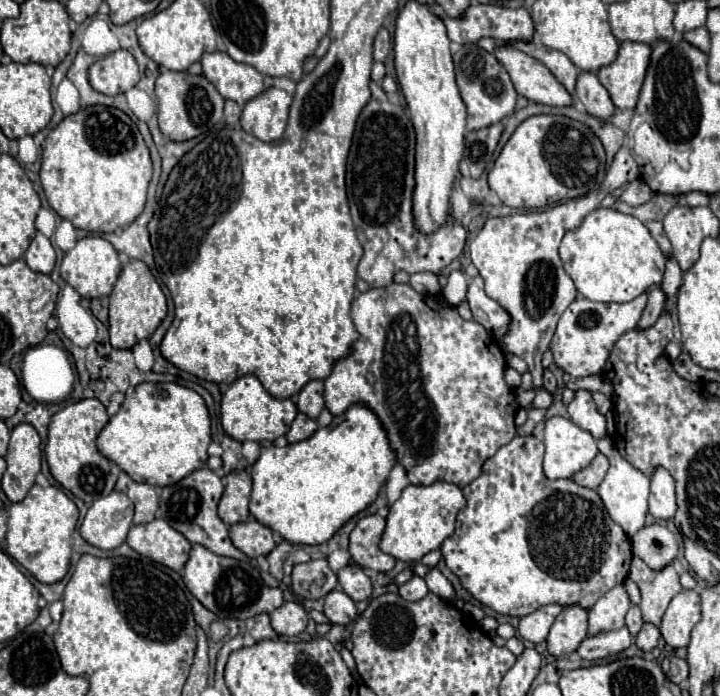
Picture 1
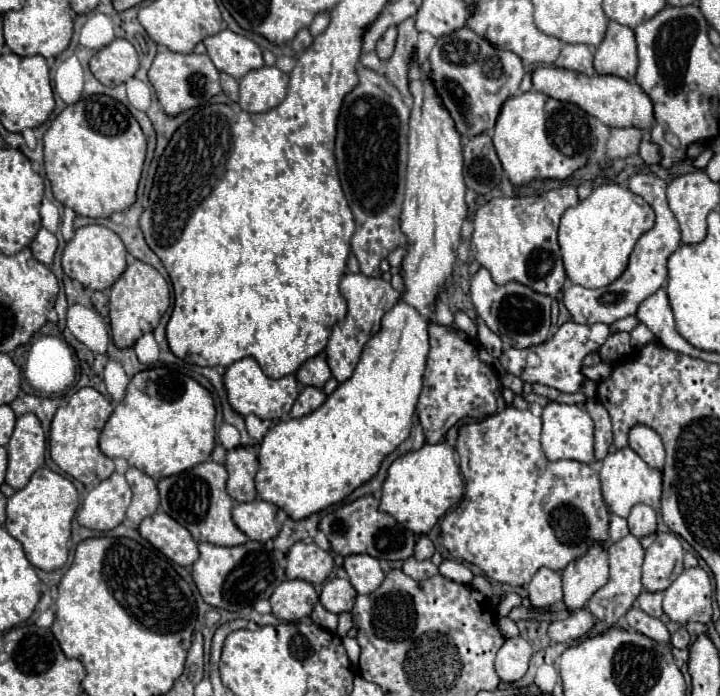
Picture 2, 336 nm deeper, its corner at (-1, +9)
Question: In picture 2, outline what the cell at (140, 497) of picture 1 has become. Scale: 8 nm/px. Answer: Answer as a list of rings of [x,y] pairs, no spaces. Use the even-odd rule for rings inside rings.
[[[129,468],[125,472],[125,478],[127,478],[127,482],[133,490],[133,502],[127,508],[127,518],[131,522],[139,524],[143,518],[155,514],[157,508],[159,508],[157,482],[137,468]]]

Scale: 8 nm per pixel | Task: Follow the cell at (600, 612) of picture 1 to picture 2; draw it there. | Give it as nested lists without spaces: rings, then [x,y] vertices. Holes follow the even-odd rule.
[[[629,534],[623,540],[613,542],[607,548],[607,552],[609,552],[609,582],[593,594],[593,598],[587,602],[587,608],[591,610],[591,614],[599,622],[607,622],[609,626],[613,626],[619,622],[619,618],[623,618],[627,614],[627,610],[633,606],[633,602],[637,600],[637,596],[643,590],[643,586],[641,586],[641,564],[643,564],[645,550],[641,548],[639,540]]]

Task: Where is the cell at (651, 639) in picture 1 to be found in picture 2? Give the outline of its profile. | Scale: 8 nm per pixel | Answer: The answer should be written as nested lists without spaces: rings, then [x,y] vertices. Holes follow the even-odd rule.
[[[641,592],[639,598],[637,598],[637,604],[639,608],[649,614],[649,616],[655,616],[655,618],[661,618],[663,614],[663,608],[661,608],[661,602],[663,602],[663,592]]]

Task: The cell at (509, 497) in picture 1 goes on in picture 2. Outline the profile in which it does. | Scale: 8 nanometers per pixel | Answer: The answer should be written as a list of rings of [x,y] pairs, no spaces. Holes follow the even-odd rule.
[[[505,408],[501,414],[493,414],[489,418],[485,418],[481,424],[469,424],[463,426],[459,430],[459,440],[457,440],[457,450],[461,456],[461,472],[465,478],[465,496],[459,502],[459,506],[451,512],[445,514],[445,518],[441,520],[441,540],[443,546],[449,550],[449,554],[453,558],[459,558],[463,562],[475,564],[481,568],[481,572],[495,582],[501,584],[509,584],[509,586],[527,586],[531,582],[531,576],[535,576],[535,572],[539,568],[551,568],[555,572],[561,572],[563,568],[567,568],[567,564],[571,560],[579,560],[587,554],[587,548],[591,546],[607,546],[609,540],[609,510],[603,502],[603,494],[601,494],[601,482],[597,472],[583,462],[577,460],[557,460],[557,462],[549,462],[543,454],[541,442],[539,442],[539,430],[541,430],[541,418],[535,416],[529,408],[527,410],[519,410],[519,408]]]

